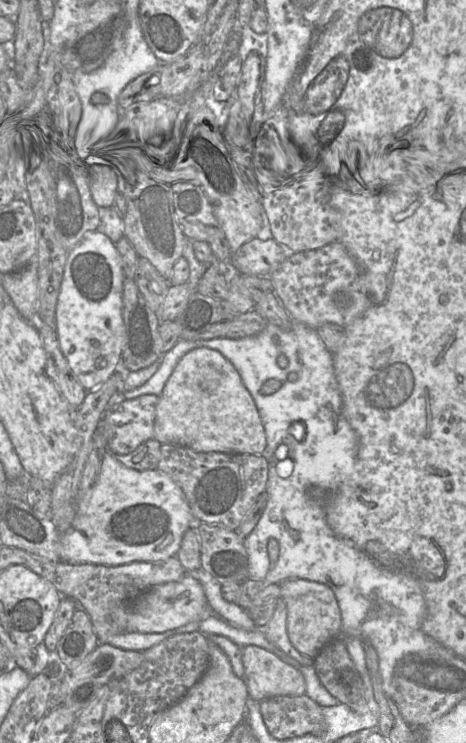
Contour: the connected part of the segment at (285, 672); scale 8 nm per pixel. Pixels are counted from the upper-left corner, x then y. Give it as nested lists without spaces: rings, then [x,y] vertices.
[[[248,645],[241,648],[241,655],[250,698],[260,702],[275,696],[305,694],[306,682],[300,670],[273,653]]]

